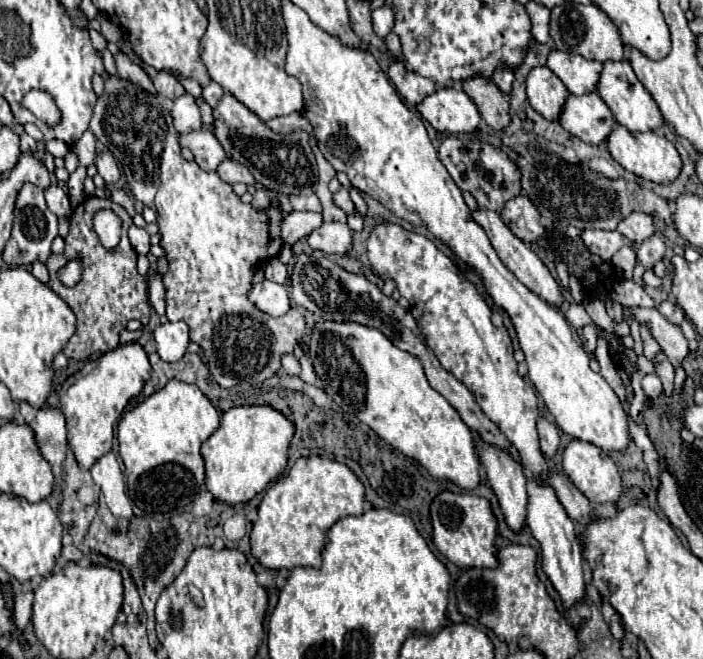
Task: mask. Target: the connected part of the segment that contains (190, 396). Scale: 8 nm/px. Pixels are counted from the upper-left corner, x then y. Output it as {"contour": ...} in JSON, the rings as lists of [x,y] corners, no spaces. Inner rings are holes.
{"contour":[[[171,379],[163,389],[155,391],[135,409],[127,411],[119,421],[119,453],[125,465],[127,493],[131,501],[147,515],[165,515],[177,507],[189,505],[205,487],[205,463],[201,443],[219,427],[219,413],[197,385]]]}

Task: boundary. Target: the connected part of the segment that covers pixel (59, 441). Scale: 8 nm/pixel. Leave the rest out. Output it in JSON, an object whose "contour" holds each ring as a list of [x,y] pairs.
{"contour":[[[19,401],[19,413],[25,417],[25,423],[35,431],[39,449],[43,457],[51,463],[55,473],[55,489],[59,493],[59,481],[61,481],[61,467],[65,461],[65,447],[67,447],[67,435],[65,435],[65,417],[55,407],[33,407],[27,401]]]}

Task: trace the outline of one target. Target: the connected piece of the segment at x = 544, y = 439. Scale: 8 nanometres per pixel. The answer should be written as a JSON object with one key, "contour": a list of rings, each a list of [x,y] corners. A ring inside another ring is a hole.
{"contour":[[[539,417],[537,429],[539,429],[539,439],[541,439],[541,451],[547,457],[555,457],[555,453],[559,449],[559,431],[557,431],[557,427],[549,421],[545,421],[543,417]]]}

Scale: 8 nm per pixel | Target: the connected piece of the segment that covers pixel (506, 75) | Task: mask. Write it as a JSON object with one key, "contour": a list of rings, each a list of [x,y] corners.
{"contour":[[[497,71],[495,75],[493,75],[493,83],[503,91],[503,93],[511,93],[511,87],[513,87],[513,73],[511,71]]]}

